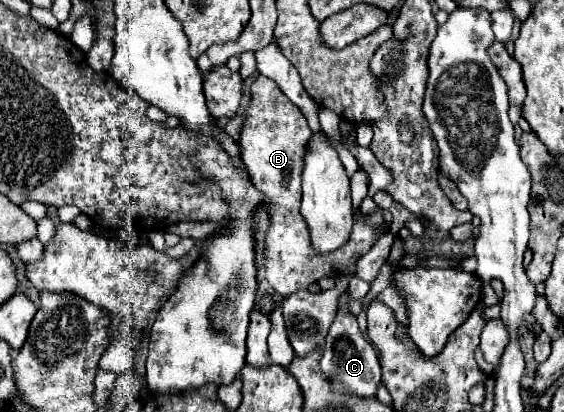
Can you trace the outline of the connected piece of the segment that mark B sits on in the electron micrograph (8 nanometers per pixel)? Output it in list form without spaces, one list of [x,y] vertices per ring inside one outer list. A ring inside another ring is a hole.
[[[258,75],[250,85],[250,107],[246,109],[246,119],[242,123],[242,133],[238,139],[240,155],[246,169],[252,175],[252,181],[264,195],[268,195],[270,207],[270,229],[266,237],[266,279],[274,287],[276,293],[288,297],[300,289],[308,289],[308,285],[316,283],[322,277],[338,277],[348,261],[362,257],[370,251],[376,241],[376,231],[382,225],[364,225],[354,223],[352,235],[344,247],[336,253],[316,255],[308,243],[308,227],[304,227],[304,219],[300,219],[300,181],[304,169],[304,147],[312,137],[312,131],[300,113],[300,109],[280,91],[280,87]]]

